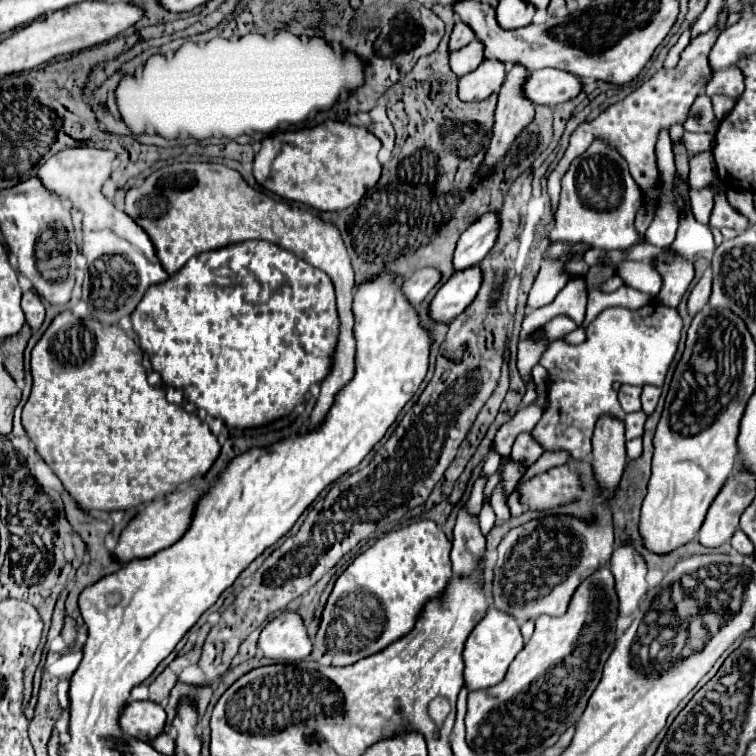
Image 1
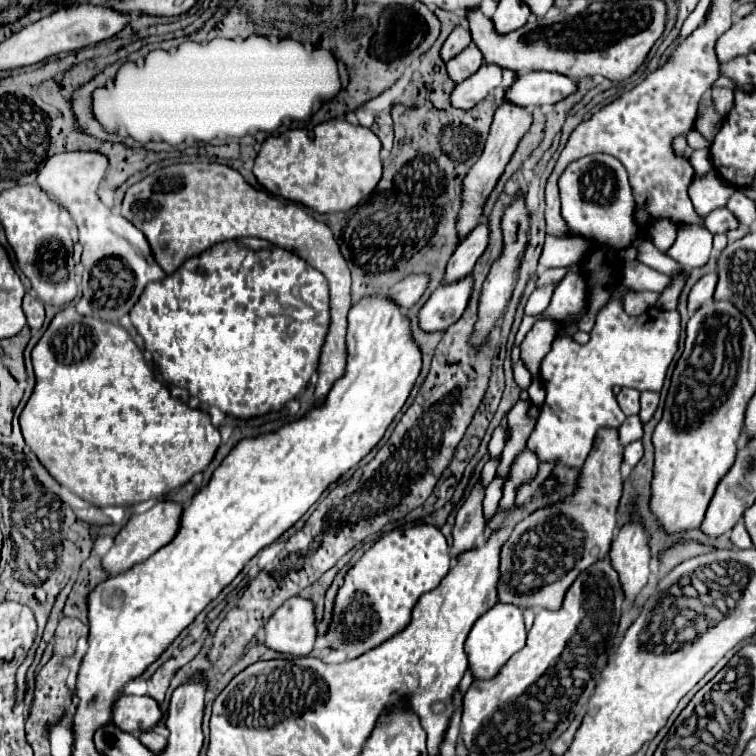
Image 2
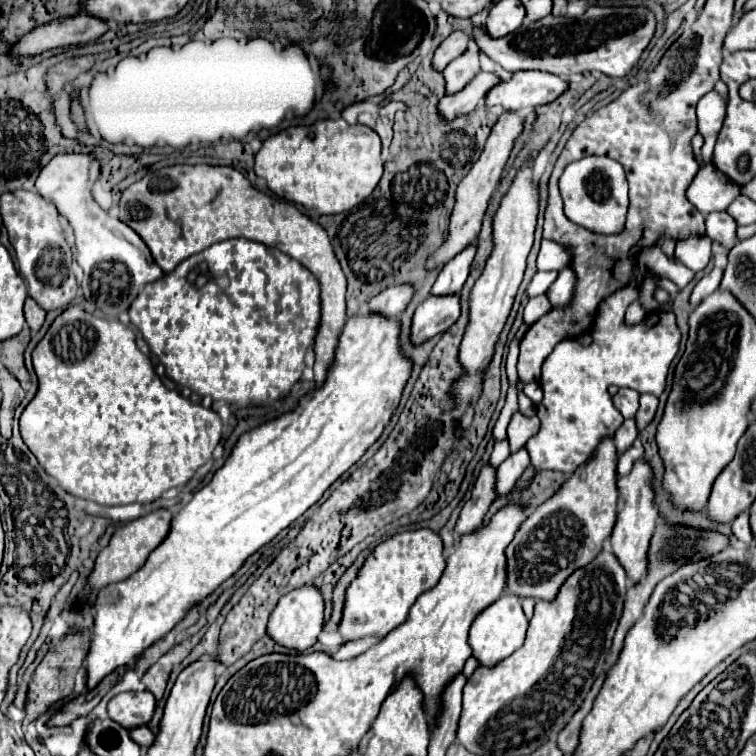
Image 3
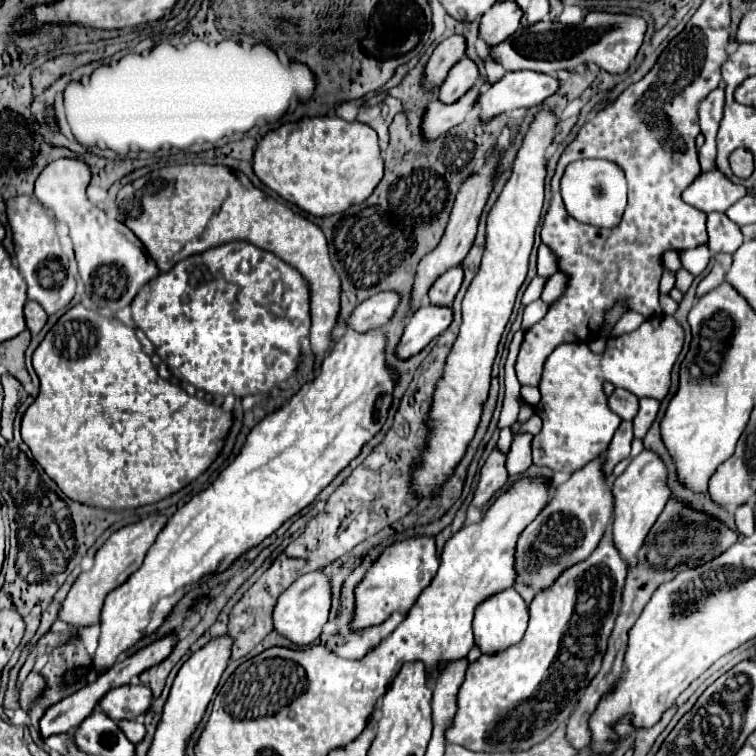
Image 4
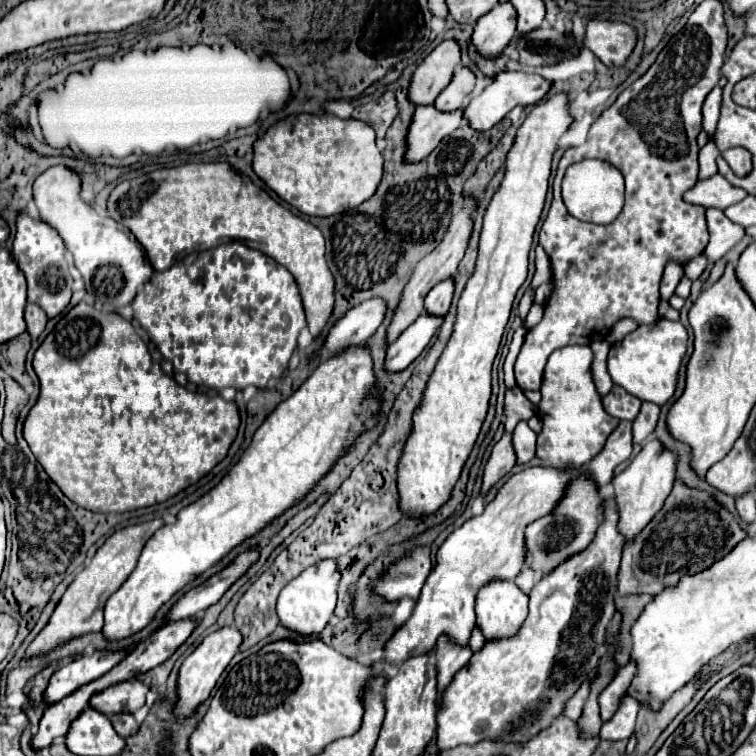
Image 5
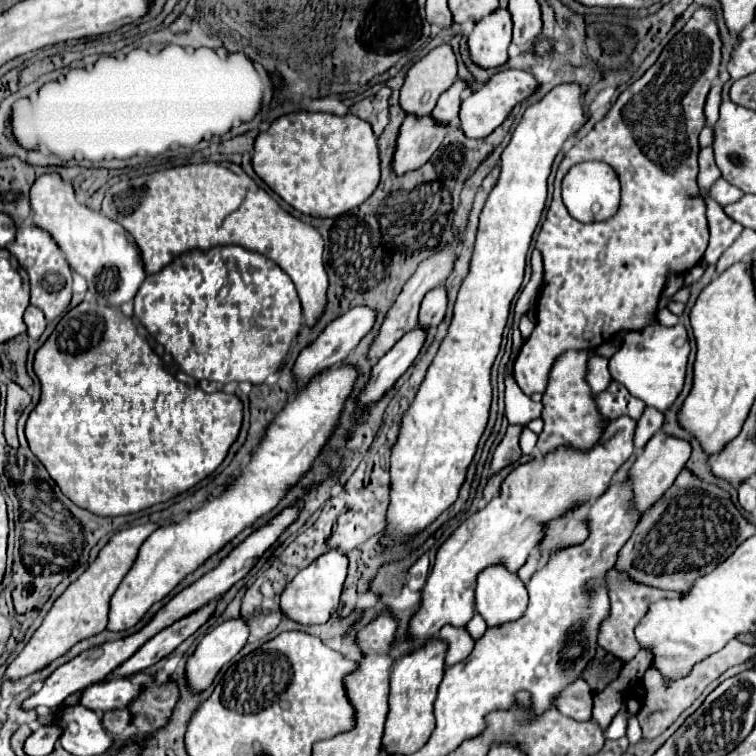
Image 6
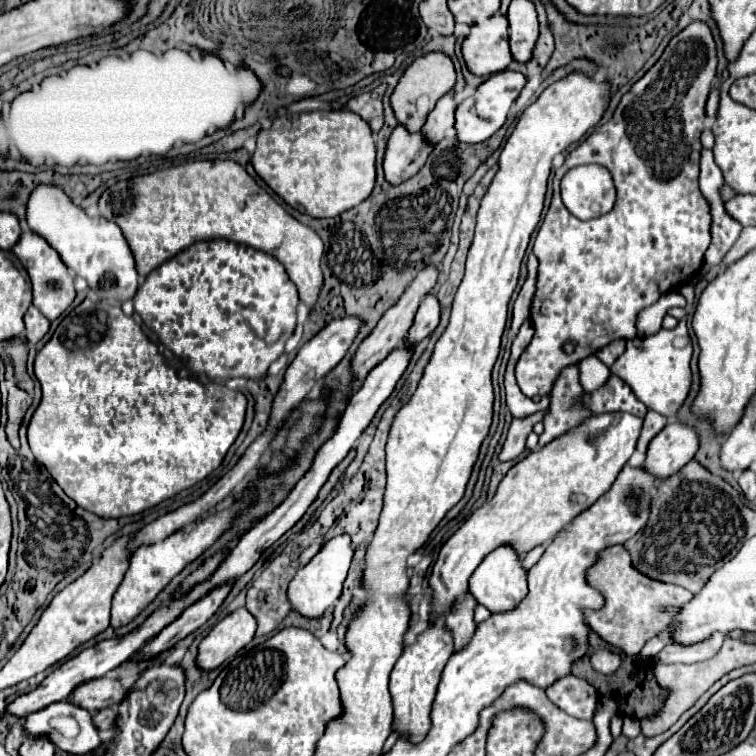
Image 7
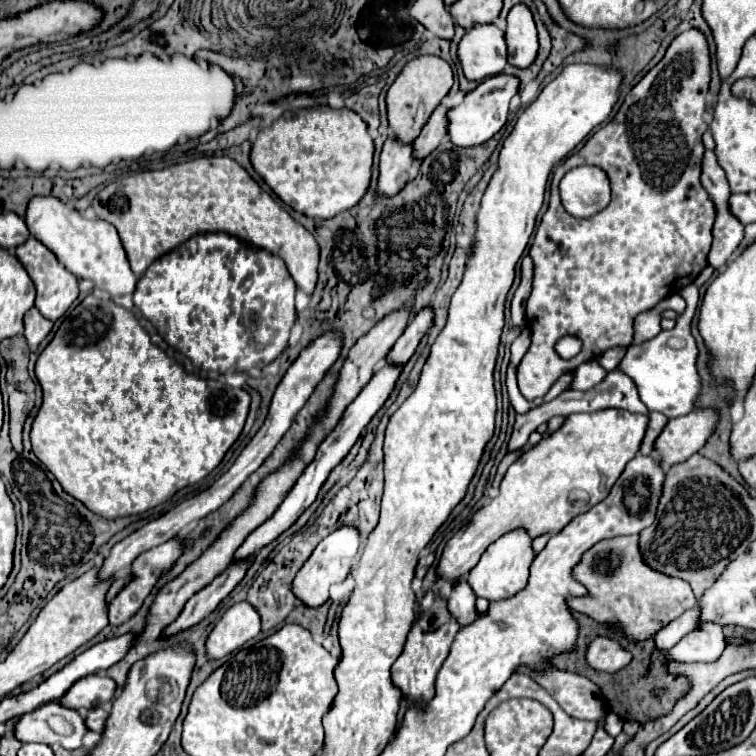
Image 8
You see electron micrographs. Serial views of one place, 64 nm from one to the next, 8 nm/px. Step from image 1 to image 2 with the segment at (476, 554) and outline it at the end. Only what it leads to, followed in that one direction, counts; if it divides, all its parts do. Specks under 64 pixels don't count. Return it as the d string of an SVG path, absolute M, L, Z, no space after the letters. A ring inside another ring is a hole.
M478 482L456 514L456 524L452 532L454 534L454 556L482 542L484 524L486 524L482 502L484 502L484 486Z

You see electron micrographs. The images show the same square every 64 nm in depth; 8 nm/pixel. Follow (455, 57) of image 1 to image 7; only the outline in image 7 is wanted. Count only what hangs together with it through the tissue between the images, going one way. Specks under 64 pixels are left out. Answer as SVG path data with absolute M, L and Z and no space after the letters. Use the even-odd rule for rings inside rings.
M452 92L438 100L436 108L428 114L428 120L422 128L422 136L428 144L436 146L440 140L444 140L446 130L454 126L454 110L456 110L456 102L452 100Z

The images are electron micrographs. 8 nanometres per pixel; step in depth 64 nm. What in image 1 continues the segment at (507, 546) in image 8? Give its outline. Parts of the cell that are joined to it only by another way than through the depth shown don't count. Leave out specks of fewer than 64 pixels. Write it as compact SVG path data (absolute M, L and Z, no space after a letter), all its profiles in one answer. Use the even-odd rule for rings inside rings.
M490 608L488 614L476 624L474 632L468 636L464 646L464 666L466 666L464 680L468 684L468 690L480 690L480 688L498 684L504 678L508 664L522 648L524 648L524 638L522 638L518 620L508 612Z

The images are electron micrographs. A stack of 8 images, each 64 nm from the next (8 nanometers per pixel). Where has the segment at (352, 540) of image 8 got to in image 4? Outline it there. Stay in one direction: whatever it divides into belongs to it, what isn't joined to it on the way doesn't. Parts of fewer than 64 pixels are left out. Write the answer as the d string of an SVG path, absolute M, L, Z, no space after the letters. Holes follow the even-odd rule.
M324 568L306 572L288 590L280 594L278 604L274 608L274 628L296 644L304 644L304 646L312 644L320 636L324 624L328 622L330 608L332 608L332 588Z

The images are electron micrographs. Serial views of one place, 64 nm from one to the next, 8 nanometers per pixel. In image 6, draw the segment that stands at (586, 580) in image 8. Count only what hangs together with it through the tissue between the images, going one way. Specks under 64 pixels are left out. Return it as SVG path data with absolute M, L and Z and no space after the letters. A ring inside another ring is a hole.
M616 566L606 572L606 582L608 582L608 596L610 596L610 614L600 622L598 644L606 652L610 652L610 654L622 658L624 662L628 662L640 650L640 644L636 640L636 632L634 630L640 624L640 620L646 616L648 608L652 604L656 604L658 600L664 600L664 598L682 598L684 592L670 592L670 590L662 590L662 588L654 588L654 586L636 582L626 572L618 570Z

